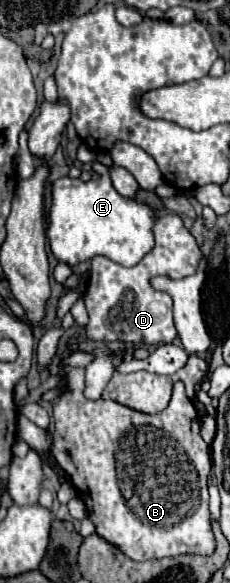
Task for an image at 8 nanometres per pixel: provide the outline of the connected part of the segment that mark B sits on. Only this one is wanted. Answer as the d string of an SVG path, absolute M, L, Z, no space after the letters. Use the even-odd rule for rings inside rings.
M69 368L63 376L63 394L53 404L55 432L51 452L75 486L77 496L85 502L95 532L137 562L177 554L211 554L213 532L207 492L211 454L199 434L199 412L185 396L183 384L175 384L165 414L143 414L115 400L87 400L83 388L85 368Z

